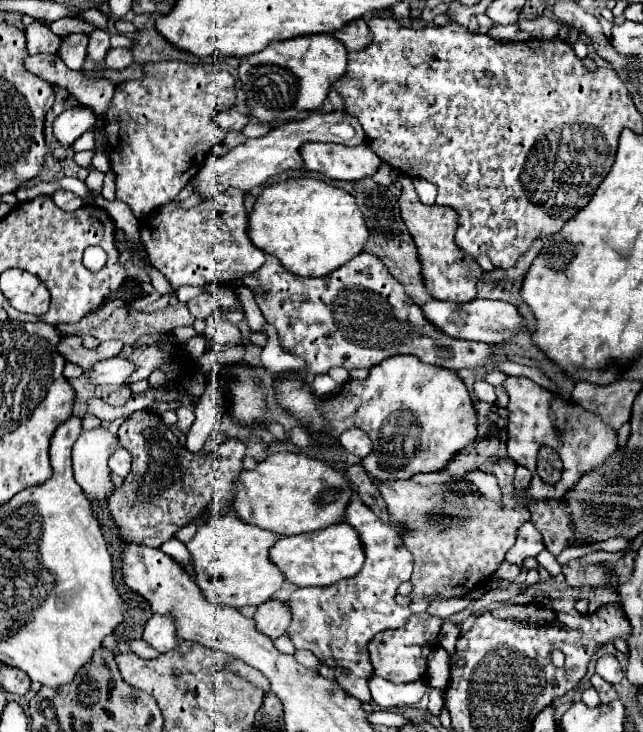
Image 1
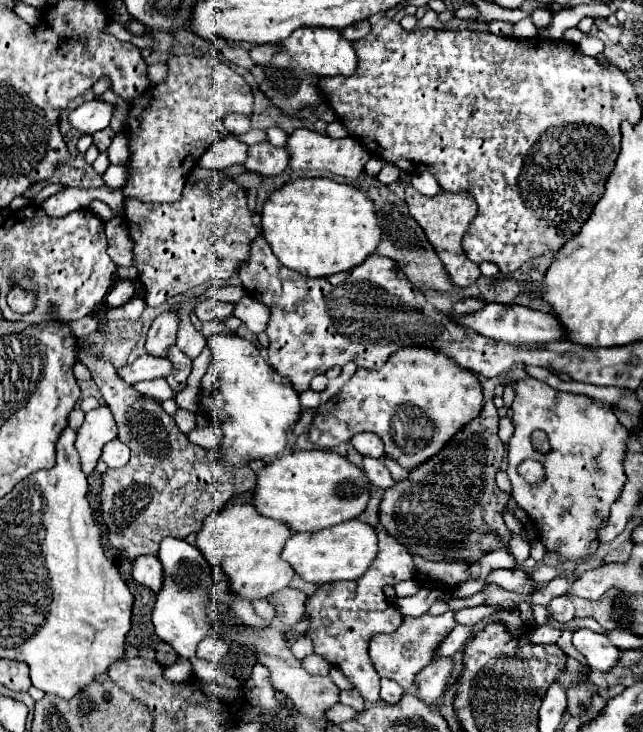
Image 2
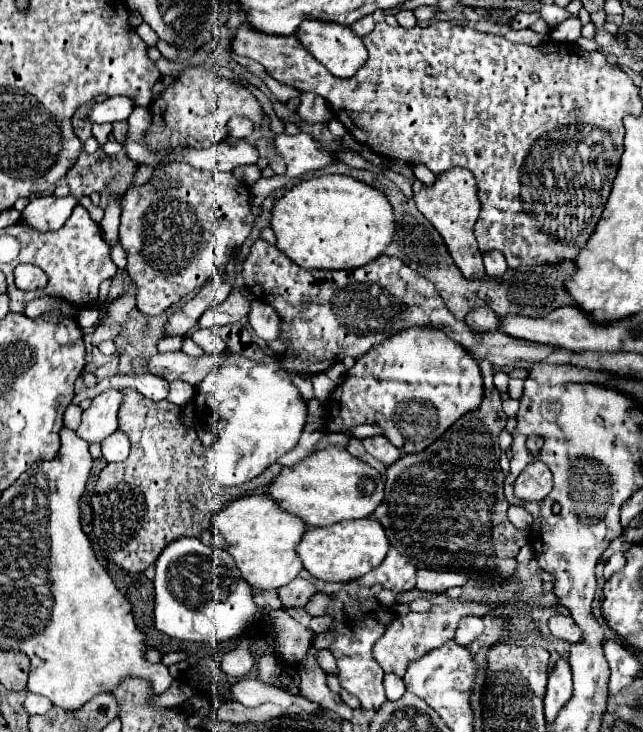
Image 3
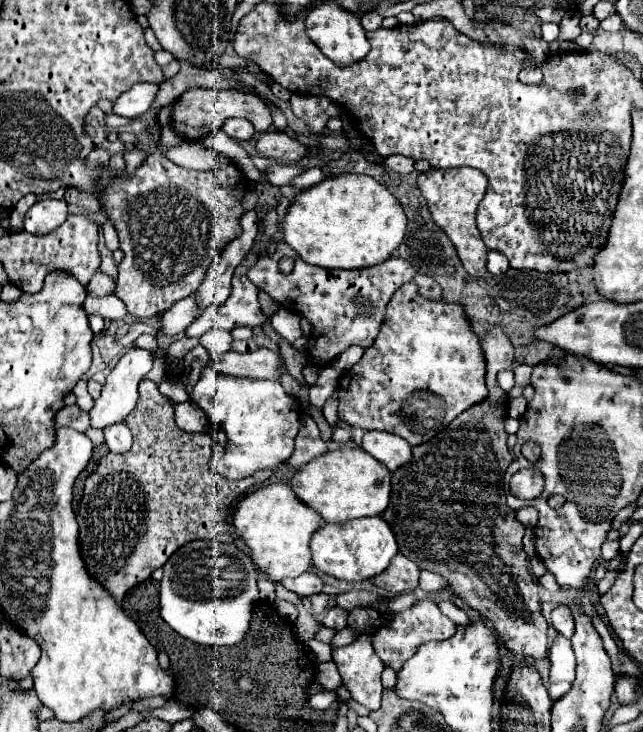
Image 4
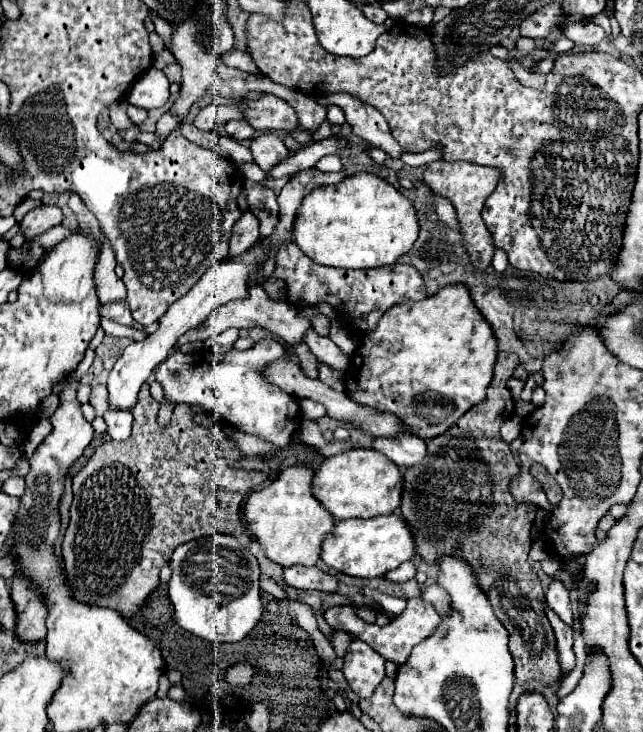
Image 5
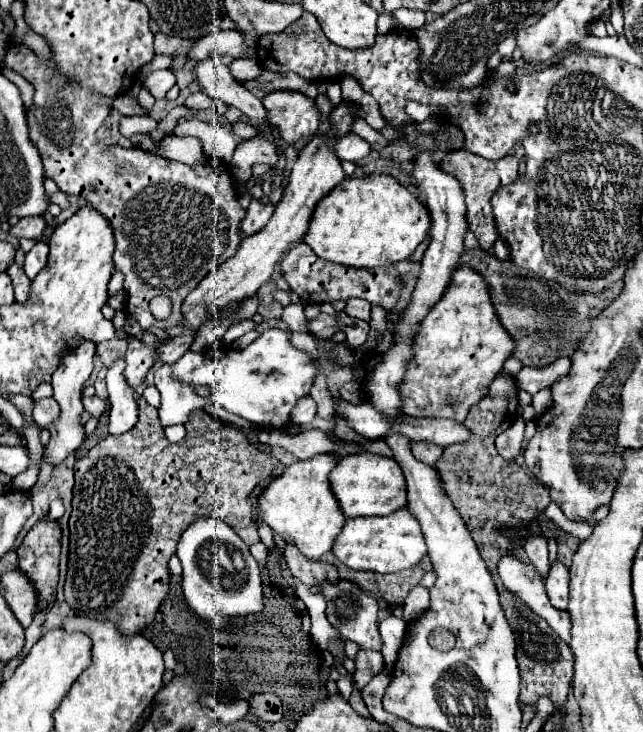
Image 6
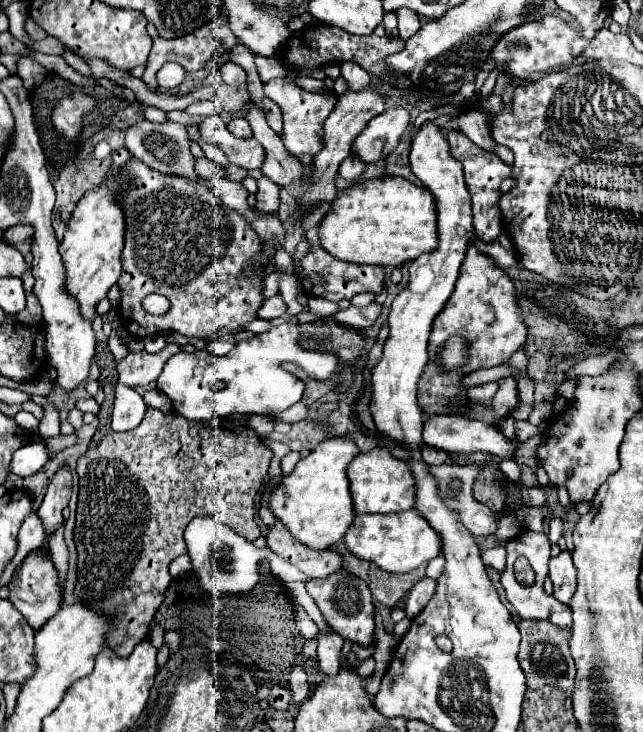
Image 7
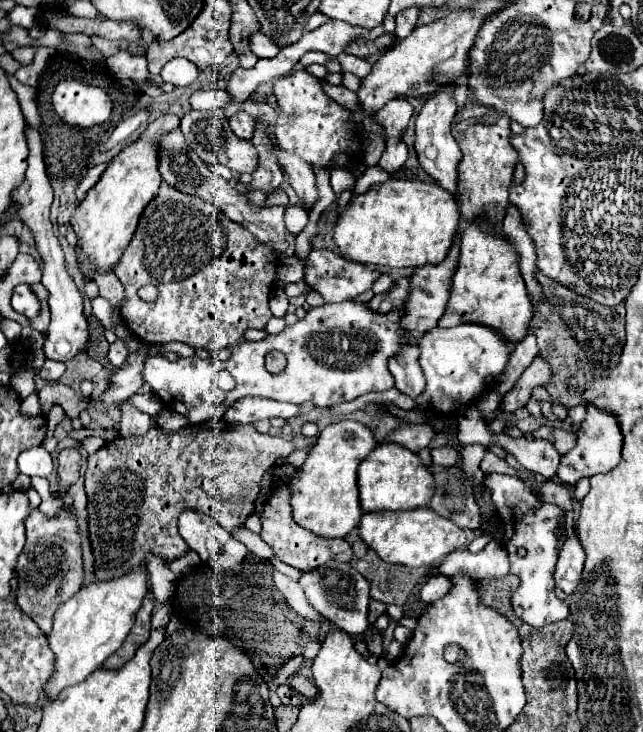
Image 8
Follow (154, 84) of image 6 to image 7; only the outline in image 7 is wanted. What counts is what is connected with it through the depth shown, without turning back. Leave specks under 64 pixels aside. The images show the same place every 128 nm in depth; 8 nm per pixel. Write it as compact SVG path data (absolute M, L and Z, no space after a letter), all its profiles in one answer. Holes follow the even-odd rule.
M176 62L164 64L158 72L158 84L162 90L170 90L170 88L180 86L184 82L184 78L186 78L186 70L180 68L180 64L176 64Z

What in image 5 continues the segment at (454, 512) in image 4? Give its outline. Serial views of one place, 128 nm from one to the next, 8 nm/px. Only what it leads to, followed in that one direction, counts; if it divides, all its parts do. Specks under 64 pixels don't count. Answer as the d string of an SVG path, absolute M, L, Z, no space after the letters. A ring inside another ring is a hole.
M500 352L496 360L494 380L488 386L488 398L472 406L448 432L428 440L430 456L422 460L420 464L410 466L404 472L404 492L402 492L400 514L414 530L416 552L426 562L436 564L442 552L448 552L448 554L456 552L458 556L458 538L460 538L460 554L478 570L480 586L488 594L492 608L496 610L496 616L502 620L504 628L510 634L510 652L514 656L518 684L526 684L534 680L544 686L552 686L552 684L562 682L562 668L560 668L560 660L556 652L556 636L542 608L544 592L540 586L540 578L536 576L536 572L526 560L528 550L532 546L530 530L536 518L536 506L516 504L516 500L512 500L512 492L508 492L508 484L520 474L520 466L514 460L510 446L506 446L500 440L500 426L506 422L506 418L512 416L512 410L516 408L514 398L510 390L506 388L516 364L518 364L516 354Z

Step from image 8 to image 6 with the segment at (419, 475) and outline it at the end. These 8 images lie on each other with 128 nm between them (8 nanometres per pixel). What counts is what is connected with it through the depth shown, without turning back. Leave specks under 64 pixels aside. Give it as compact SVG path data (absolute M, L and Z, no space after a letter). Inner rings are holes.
M358 452L358 454L344 456L338 462L338 466L332 470L330 484L332 484L332 492L336 494L340 502L340 508L344 508L344 514L348 518L386 516L408 504L406 482L394 458L386 458L386 456L378 456L370 452Z

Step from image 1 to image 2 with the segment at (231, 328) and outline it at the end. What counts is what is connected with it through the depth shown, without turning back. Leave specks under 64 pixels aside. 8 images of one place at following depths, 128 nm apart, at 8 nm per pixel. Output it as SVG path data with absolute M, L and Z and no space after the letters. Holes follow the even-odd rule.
M216 334L210 338L210 346L214 360L201 380L200 412L208 412L224 430L220 444L222 468L234 472L252 460L282 456L288 450L288 432L300 418L298 392L260 356L252 342L240 336Z

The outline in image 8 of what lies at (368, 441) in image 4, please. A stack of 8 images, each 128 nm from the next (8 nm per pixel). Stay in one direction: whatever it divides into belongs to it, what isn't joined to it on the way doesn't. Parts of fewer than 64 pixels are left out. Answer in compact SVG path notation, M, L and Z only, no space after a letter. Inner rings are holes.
M440 446L440 448L432 450L432 460L438 466L450 468L450 466L456 466L460 462L460 454L458 454L456 446Z

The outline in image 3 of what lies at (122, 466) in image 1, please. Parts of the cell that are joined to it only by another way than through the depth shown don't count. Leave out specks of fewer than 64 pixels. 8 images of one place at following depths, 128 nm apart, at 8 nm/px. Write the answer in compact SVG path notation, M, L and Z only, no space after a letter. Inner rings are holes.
M116 430L102 442L102 456L108 462L122 462L128 458L128 454L130 454L130 442L128 436L124 436L124 432L120 430Z

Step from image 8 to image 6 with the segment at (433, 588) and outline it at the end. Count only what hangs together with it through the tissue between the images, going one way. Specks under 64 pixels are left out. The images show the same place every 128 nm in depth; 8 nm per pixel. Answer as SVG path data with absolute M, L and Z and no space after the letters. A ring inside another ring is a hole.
M418 584L416 588L412 588L412 592L408 592L408 596L406 596L404 604L402 604L402 610L404 610L402 620L408 622L408 624L418 620L428 606L430 606L430 602L428 602L428 588Z

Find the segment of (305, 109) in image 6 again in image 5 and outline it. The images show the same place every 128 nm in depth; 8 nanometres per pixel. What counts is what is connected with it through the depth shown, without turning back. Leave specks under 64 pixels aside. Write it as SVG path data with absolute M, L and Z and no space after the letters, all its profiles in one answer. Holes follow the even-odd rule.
M262 94L260 100L252 102L246 112L246 122L256 130L270 130L276 134L290 134L300 126L296 110L274 94Z

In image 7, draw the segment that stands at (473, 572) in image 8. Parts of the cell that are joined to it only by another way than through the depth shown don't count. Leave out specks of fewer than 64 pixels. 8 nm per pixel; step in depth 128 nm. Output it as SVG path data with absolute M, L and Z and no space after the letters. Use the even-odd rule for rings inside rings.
M494 546L490 550L484 550L482 560L484 560L486 566L492 566L494 570L502 572L506 568L506 550L504 550L504 546ZM438 556L436 560L430 560L430 564L428 564L428 570L426 570L426 576L436 580L436 578L440 578L442 570L444 570L444 556Z

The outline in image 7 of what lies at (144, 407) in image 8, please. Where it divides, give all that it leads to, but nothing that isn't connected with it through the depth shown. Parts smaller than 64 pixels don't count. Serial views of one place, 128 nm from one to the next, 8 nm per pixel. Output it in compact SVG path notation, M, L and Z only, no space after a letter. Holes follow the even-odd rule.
M148 390L144 394L144 402L146 402L146 406L152 406L152 408L156 408L160 412L172 412L170 400L164 394L160 394L158 390Z

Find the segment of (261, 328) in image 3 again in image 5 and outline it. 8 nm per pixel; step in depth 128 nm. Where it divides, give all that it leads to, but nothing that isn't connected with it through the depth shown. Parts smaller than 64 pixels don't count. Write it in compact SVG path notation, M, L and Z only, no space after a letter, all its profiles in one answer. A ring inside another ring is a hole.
M310 330L304 338L304 342L310 346L312 354L326 366L334 370L346 370L350 366L350 356L346 356L330 338L318 336L314 330Z

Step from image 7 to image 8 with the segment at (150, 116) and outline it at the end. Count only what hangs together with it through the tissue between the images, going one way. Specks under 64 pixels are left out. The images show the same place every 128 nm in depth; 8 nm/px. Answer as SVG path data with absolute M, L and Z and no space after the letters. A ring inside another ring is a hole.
M166 114L150 122L136 142L128 144L124 150L120 150L120 154L116 154L110 160L100 180L90 188L86 198L78 204L70 224L80 242L80 250L76 252L82 264L84 278L94 278L92 272L94 268L112 270L112 266L120 260L124 248L130 244L146 204L150 204L152 198L156 198L156 192L160 190L162 184L162 176L158 170L160 136L166 136L168 132L172 132L172 128L178 126L180 126L180 118L176 114Z

